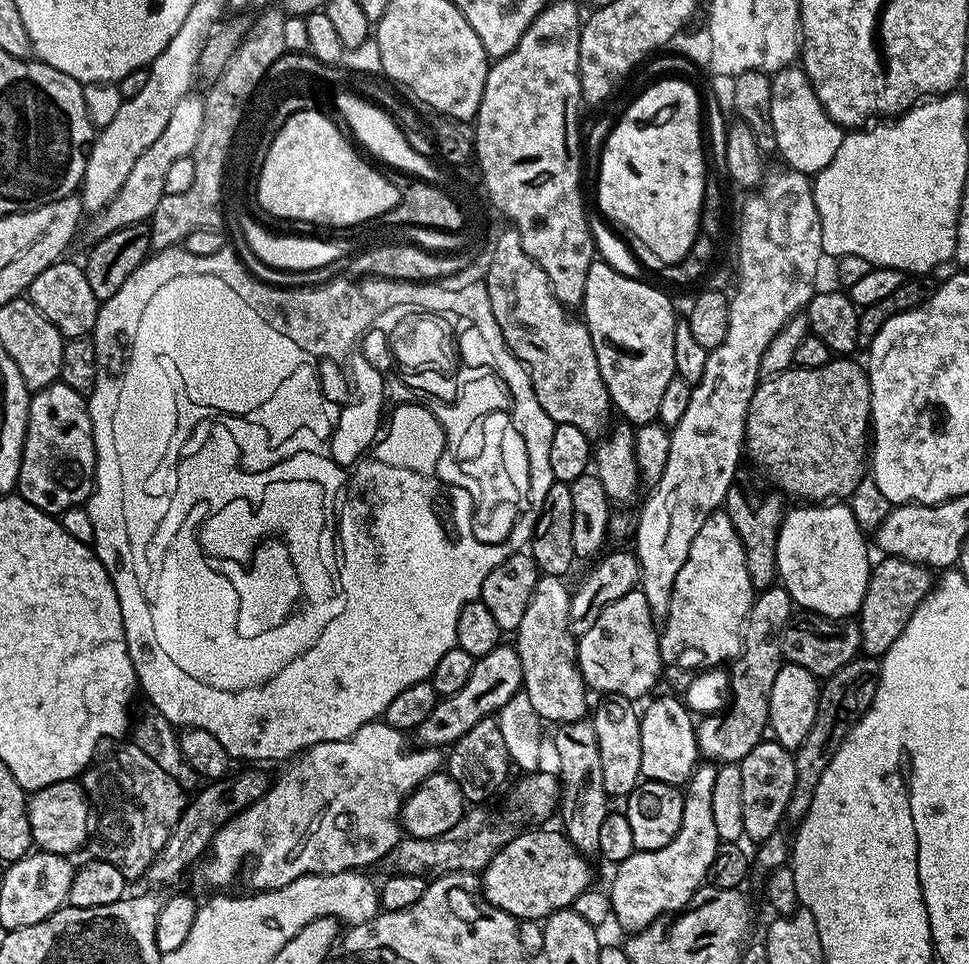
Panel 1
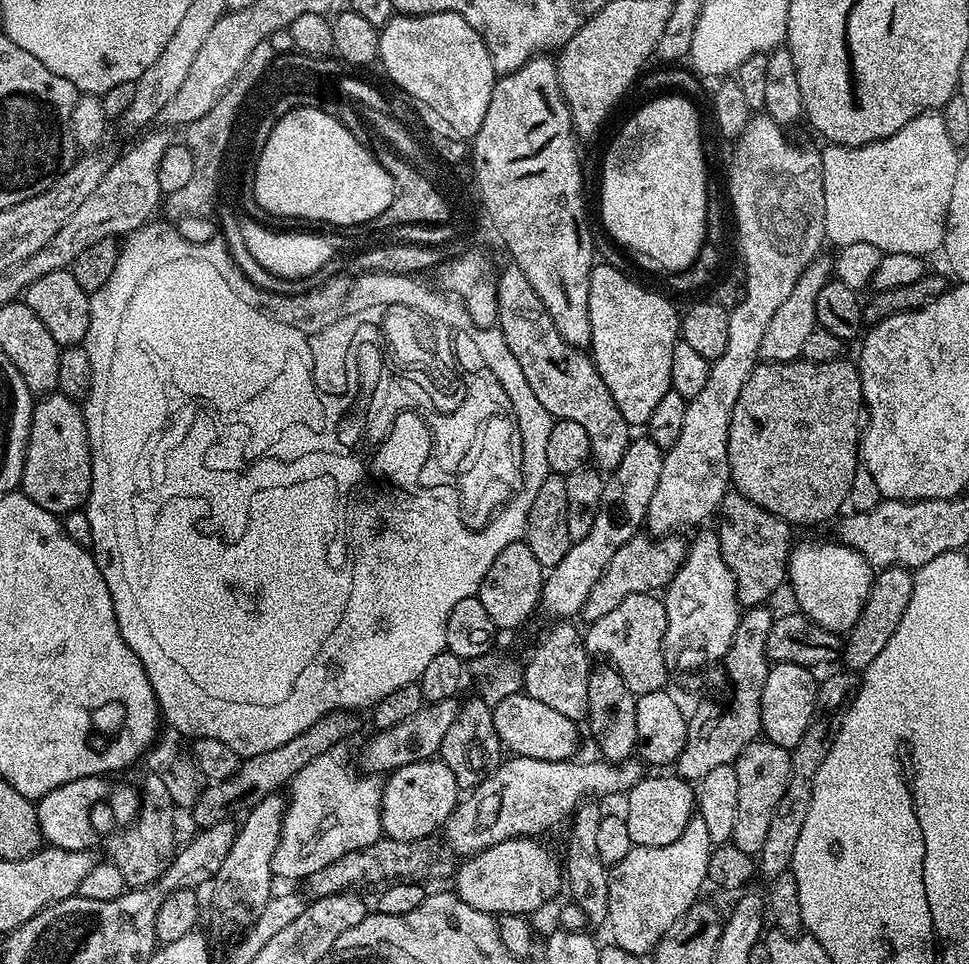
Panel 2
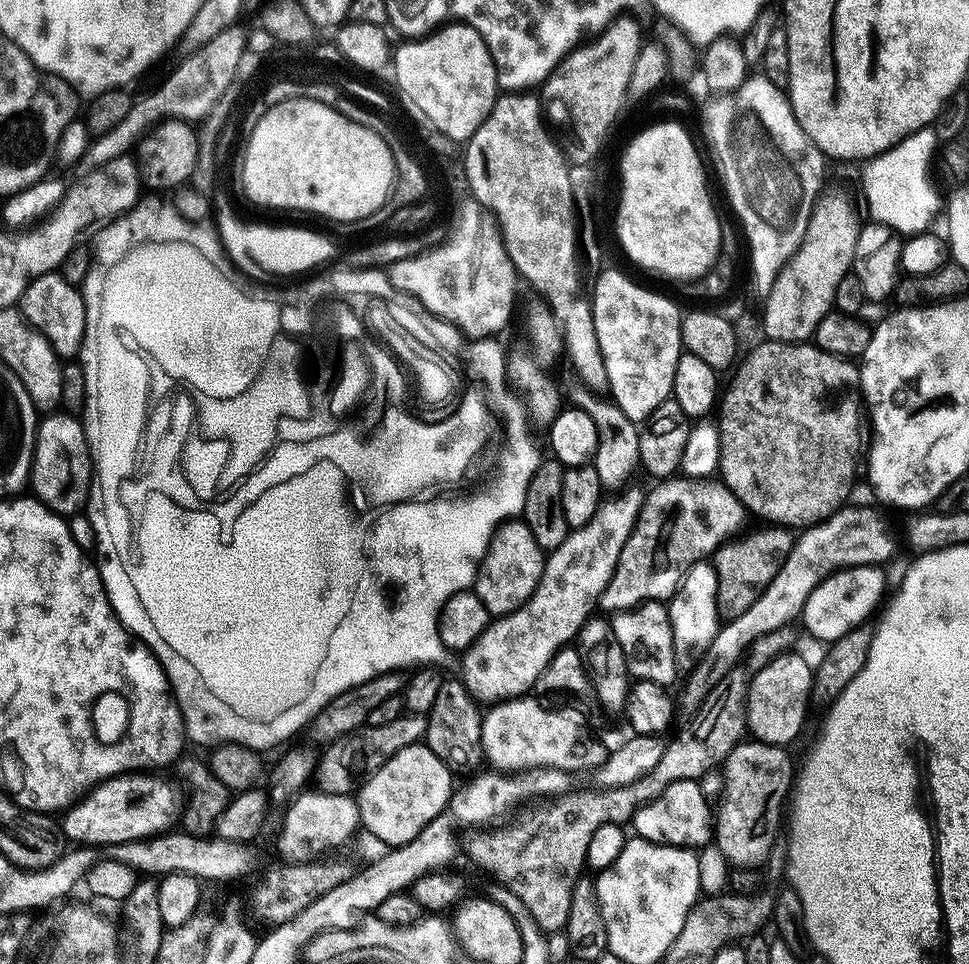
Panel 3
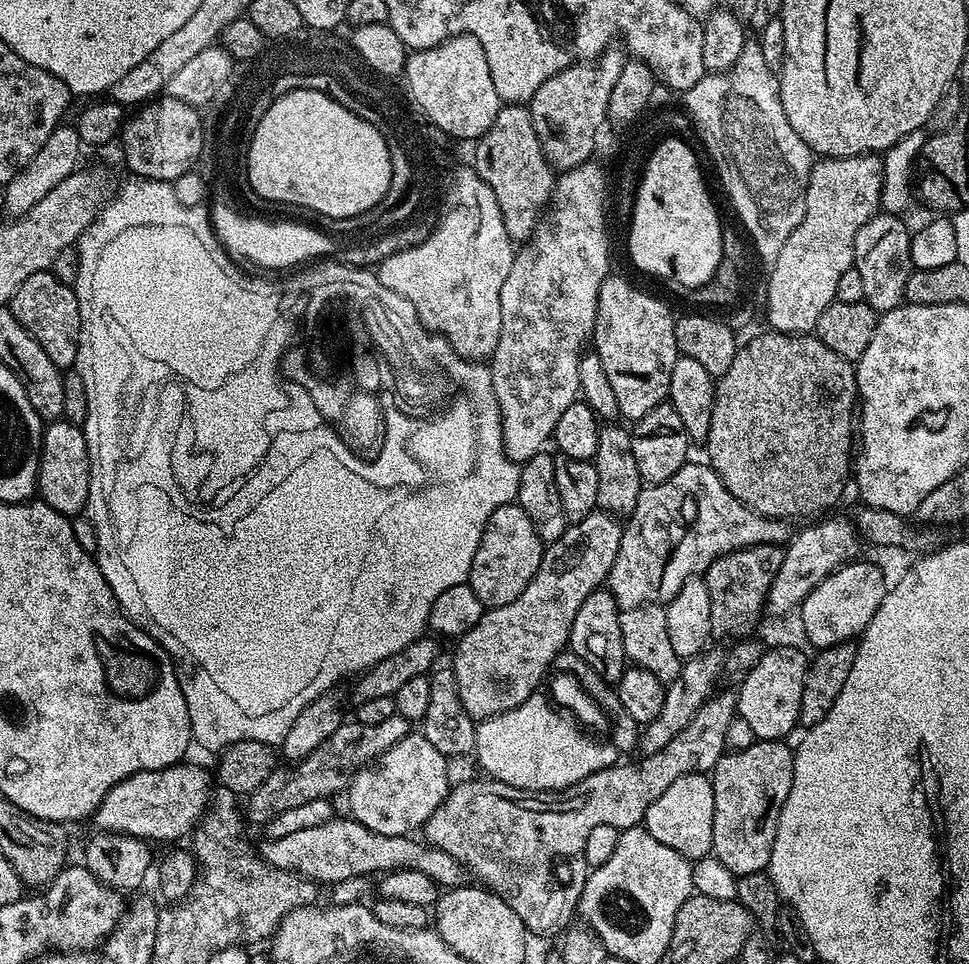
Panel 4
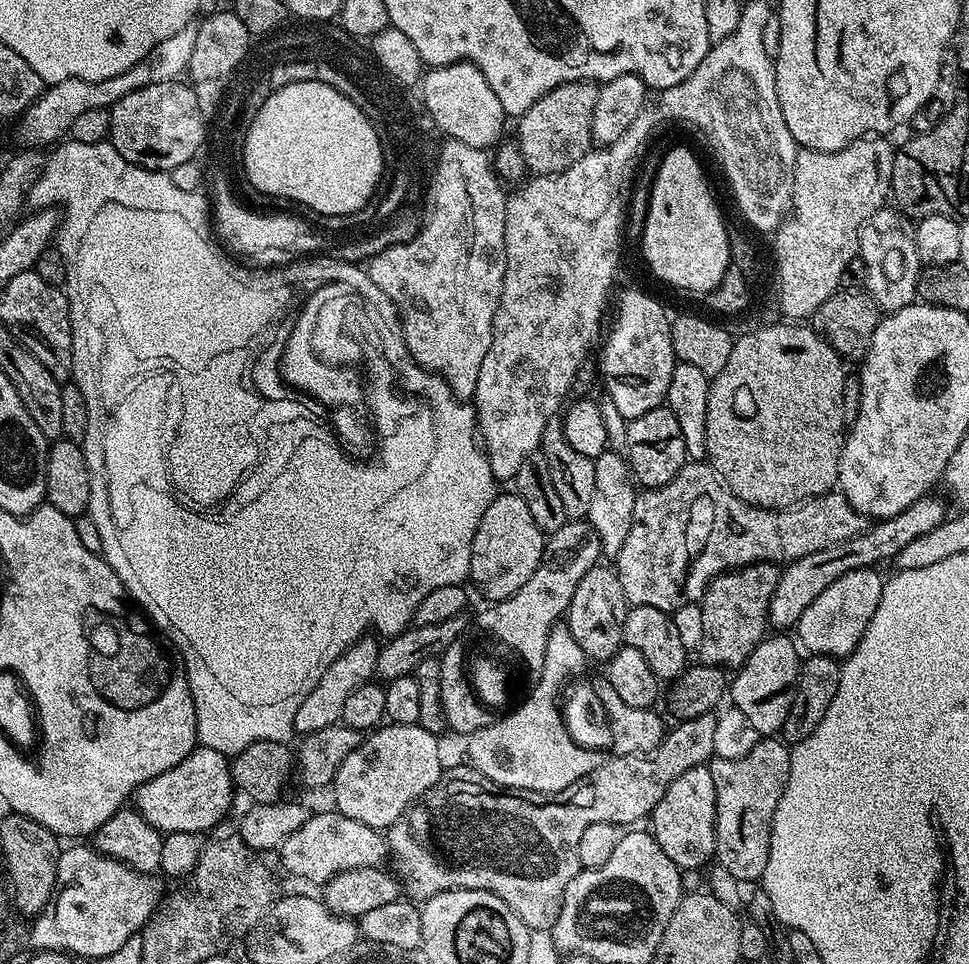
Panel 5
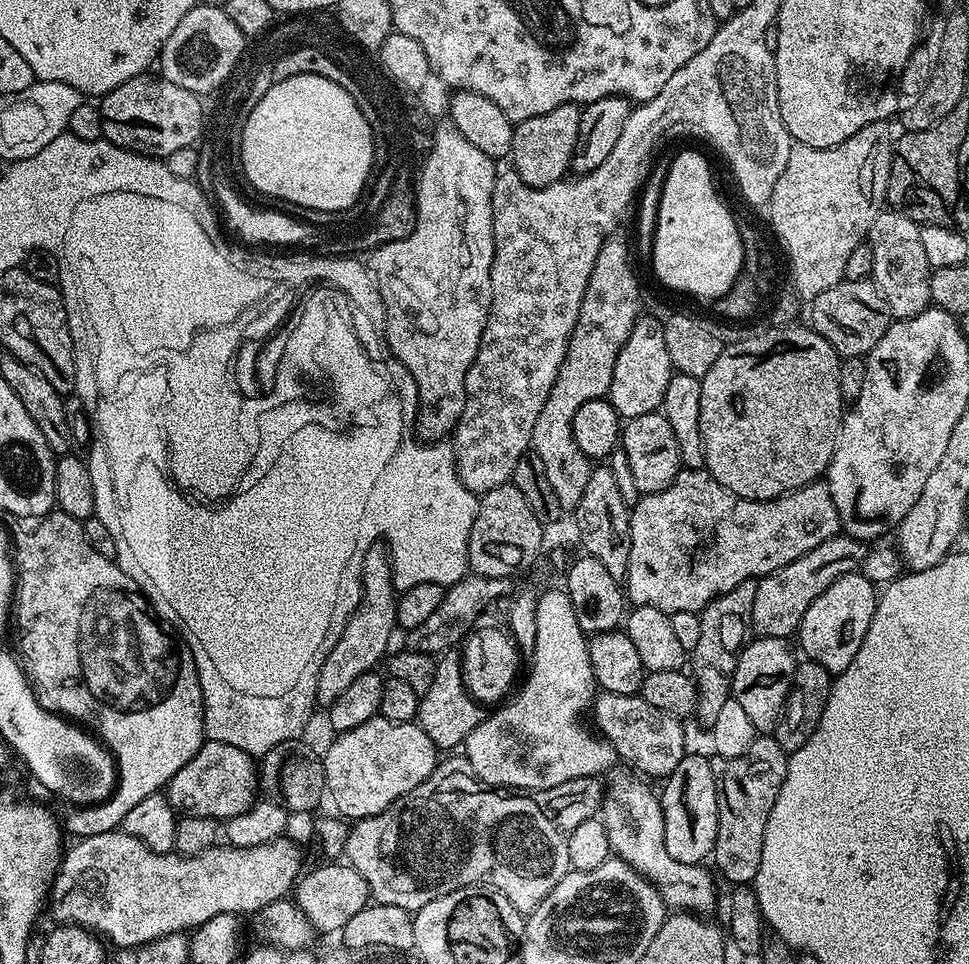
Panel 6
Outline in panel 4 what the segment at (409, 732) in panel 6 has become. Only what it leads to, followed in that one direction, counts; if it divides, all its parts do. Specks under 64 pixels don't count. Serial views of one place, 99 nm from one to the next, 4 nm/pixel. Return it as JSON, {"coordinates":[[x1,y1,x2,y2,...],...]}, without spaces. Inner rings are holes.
{"coordinates":[[424,735,403,736,397,744,352,775,346,789,351,818,382,835,415,833,448,796,448,764,446,757,426,742]]}

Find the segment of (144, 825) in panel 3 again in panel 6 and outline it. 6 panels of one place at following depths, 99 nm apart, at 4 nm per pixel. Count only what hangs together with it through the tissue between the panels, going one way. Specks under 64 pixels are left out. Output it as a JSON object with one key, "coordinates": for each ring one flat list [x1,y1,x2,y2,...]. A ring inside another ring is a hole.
{"coordinates":[[205,739,198,754,194,754,194,758,190,758,166,785,168,803,177,813,205,816,217,822,226,822,242,814,242,810,250,810,250,806,257,803,256,792,258,764,254,757,238,750,238,746,209,739]]}

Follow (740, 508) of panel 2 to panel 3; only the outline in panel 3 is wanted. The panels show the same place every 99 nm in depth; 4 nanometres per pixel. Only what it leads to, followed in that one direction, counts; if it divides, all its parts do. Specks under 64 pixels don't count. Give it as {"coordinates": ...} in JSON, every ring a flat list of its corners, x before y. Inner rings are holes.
{"coordinates":[[760,526,753,532,745,531,735,538,724,541,710,557,710,563,718,578,718,610,725,621,738,618,738,614,746,614,750,606,766,590,770,578,782,570,782,562,786,562,786,554,790,554,793,533,779,526]]}

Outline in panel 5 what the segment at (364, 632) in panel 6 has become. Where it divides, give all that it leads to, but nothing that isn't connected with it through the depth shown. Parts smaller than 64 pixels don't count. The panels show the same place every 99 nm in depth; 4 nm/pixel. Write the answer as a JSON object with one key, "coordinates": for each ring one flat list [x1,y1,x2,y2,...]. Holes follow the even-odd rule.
{"coordinates":[[365,634,358,642,354,642,338,658,326,666,326,671,322,673,322,678,306,694,302,706,298,706,298,714,294,714,293,729,297,733,307,734,318,730,326,730,326,726,340,723,342,706,358,686,369,683,376,676,376,663,380,653,381,641,375,635],[373,636,373,637,372,637],[376,639,376,640,375,640]]}

